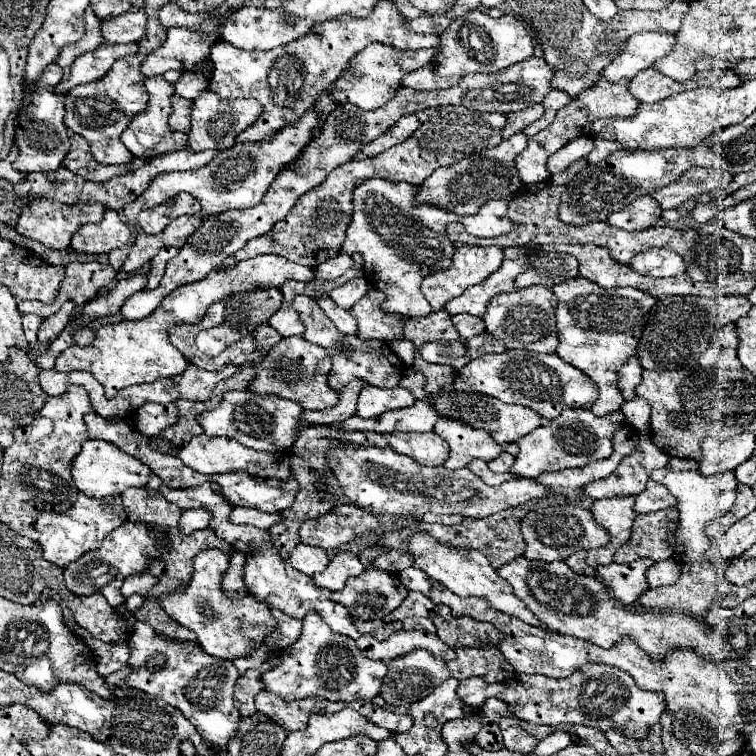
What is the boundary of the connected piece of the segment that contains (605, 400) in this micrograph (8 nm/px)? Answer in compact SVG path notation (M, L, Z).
M582 277L564 281L556 285L552 291L558 297L558 305L554 311L558 319L556 329L558 329L560 345L556 353L568 365L578 367L596 383L600 395L596 403L590 407L594 415L604 417L614 411L620 411L624 399L616 385L616 373L622 367L622 363L626 363L628 357L636 355L638 339L646 325L648 313L656 303L656 297L646 295L644 291L632 287L602 289Z

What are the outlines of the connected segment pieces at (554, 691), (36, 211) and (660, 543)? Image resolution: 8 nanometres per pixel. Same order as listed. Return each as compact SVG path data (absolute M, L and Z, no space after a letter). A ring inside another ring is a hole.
M586 663L566 679L550 679L544 675L514 675L504 683L486 683L480 677L470 677L458 683L458 697L470 707L482 707L488 697L496 697L508 703L510 711L518 719L534 725L560 725L580 723L598 731L616 727L630 739L646 739L650 727L658 723L666 709L664 695L642 691L626 671L620 671L602 663Z
M36 199L38 205L32 206L32 202L22 208L18 221L15 224L16 231L32 240L44 244L49 249L66 249L70 245L70 239L78 227L86 223L100 223L104 215L104 205L102 203L76 203L76 205L64 205L52 199Z
M674 507L638 515L632 525L632 537L624 543L616 555L616 563L630 563L636 559L670 559L676 545L678 511Z

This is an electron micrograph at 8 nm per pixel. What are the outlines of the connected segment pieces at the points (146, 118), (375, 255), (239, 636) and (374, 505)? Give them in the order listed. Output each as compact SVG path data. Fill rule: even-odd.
M158 75L158 77L148 77L146 79L146 89L150 93L148 107L146 107L144 113L136 115L132 119L132 123L126 127L126 131L122 133L122 143L136 157L144 157L144 159L152 159L152 157L160 157L160 155L166 155L166 153L172 153L172 151L188 149L188 135L186 133L176 133L168 125L168 117L172 113L170 95L174 93L174 85L170 85L162 75Z
M366 179L352 193L354 217L346 231L342 251L360 253L364 257L364 275L368 283L386 293L382 311L400 313L408 317L430 315L430 303L420 293L420 283L426 275L448 267L448 257L442 257L440 241L442 227L460 221L458 215L424 203L416 205L418 185L392 183L386 179Z
M206 549L194 559L194 573L192 581L188 583L184 593L178 595L164 595L160 597L160 605L166 613L178 621L182 627L190 629L196 635L198 645L210 653L212 657L220 659L236 659L248 657L254 653L258 645L264 643L264 637L274 631L274 615L264 603L258 603L254 597L244 599L230 599L220 589L222 573L228 567L230 557L216 549Z
M354 445L330 447L326 459L344 495L354 505L368 509L376 515L412 515L420 519L424 513L458 513L462 517L488 517L492 513L522 507L530 501L552 495L552 491L548 487L542 487L536 479L510 479L502 485L490 487L466 467L454 471L446 467L428 467L392 449Z

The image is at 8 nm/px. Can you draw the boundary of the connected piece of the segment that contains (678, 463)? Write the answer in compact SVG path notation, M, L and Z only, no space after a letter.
M674 457L674 459L670 459L668 467L670 467L672 471L682 471L682 469L698 469L698 463L696 463L696 461L692 461L692 459L678 459L678 457Z

